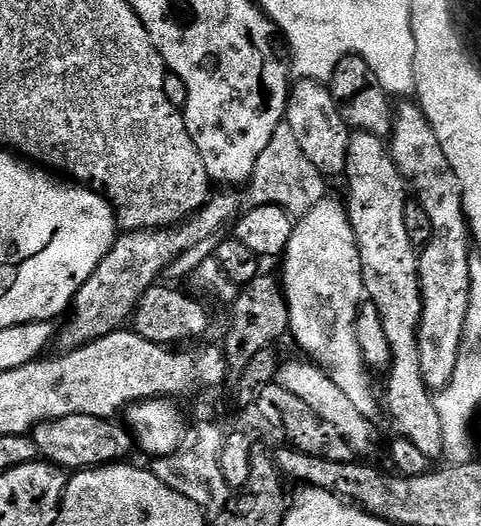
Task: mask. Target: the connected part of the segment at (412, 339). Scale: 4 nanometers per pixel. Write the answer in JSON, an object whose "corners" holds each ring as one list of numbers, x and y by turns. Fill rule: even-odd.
{"corners":[[367,131,351,134,344,182,347,187,344,206,358,242,364,295,376,305,376,313,380,313,392,349,386,399,384,395,385,414,386,411,390,414,398,430,395,432,401,438,412,441,424,457,438,461,444,455,444,433,434,395,424,385,424,373,420,373,418,327,422,323,422,286,418,280,419,252,404,225,408,184,390,156,390,148,383,136]]}

